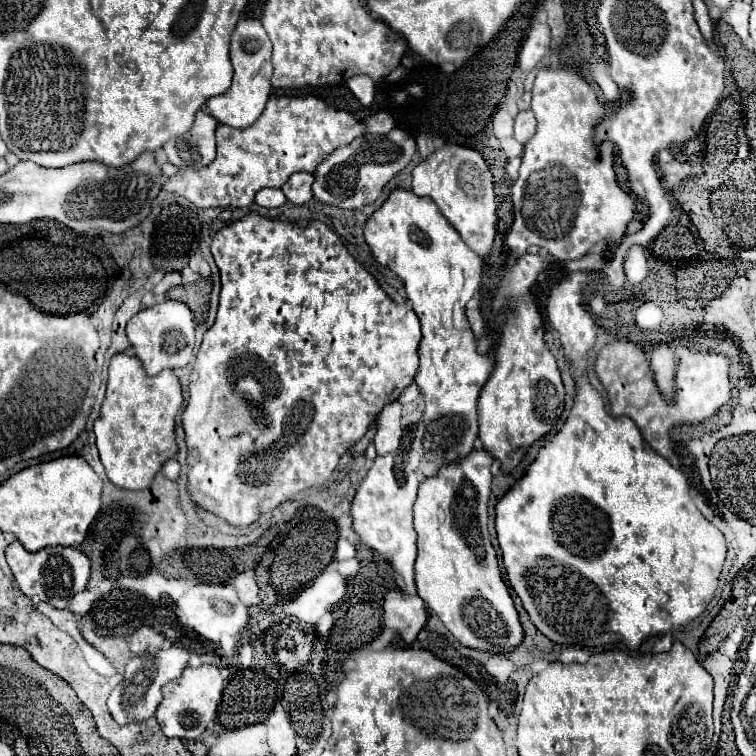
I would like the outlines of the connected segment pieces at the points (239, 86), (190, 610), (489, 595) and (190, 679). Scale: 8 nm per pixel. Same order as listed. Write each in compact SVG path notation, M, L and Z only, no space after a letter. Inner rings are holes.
M240 19L236 25L236 31L232 35L232 45L230 45L230 57L232 57L232 65L234 65L232 87L228 89L228 93L212 97L206 103L208 111L212 113L212 117L216 117L218 123L244 129L244 127L250 127L262 115L264 105L272 91L270 51L272 51L272 43L266 35L266 29L262 27L262 23L258 19Z
M194 583L192 587L186 589L182 599L178 601L176 609L178 619L194 629L198 635L206 637L208 641L218 643L222 649L234 647L240 639L240 631L244 629L244 623L248 623L248 605L242 603L238 597L236 589L230 585L204 585L204 583Z
M474 449L466 459L442 467L436 477L418 487L414 505L414 529L418 533L416 591L460 645L506 655L522 643L524 629L488 533L490 465L492 457ZM474 527L482 533L482 543L468 543L466 535Z
M212 665L188 667L180 679L164 685L164 701L156 711L156 719L160 723L162 733L166 737L178 737L178 739L200 737L206 731L208 723L214 721L218 715L222 691L224 691L224 681L216 667Z

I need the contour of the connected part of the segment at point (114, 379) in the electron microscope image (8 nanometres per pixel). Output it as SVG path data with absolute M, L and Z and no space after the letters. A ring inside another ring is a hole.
M118 353L110 361L108 371L108 389L106 399L102 403L100 417L94 421L96 445L100 451L100 461L106 469L108 479L122 489L146 489L162 465L178 453L176 445L176 415L182 409L182 387L172 369L164 369L156 377L146 375L138 357L128 357L126 353Z

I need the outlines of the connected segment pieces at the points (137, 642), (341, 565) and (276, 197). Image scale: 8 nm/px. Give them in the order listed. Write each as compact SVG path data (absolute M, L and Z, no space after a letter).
M140 627L132 637L130 637L130 651L134 655L142 655L150 649L160 649L162 645L162 635L156 633L152 627Z
M351 558L336 563L337 571L346 579L356 575L360 569L360 562L356 558Z
M264 189L264 191L256 193L256 203L260 207L274 209L274 207L282 207L286 203L286 197L284 197L284 193L280 189Z

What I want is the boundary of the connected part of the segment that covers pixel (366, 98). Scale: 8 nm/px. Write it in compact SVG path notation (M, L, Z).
M354 75L348 81L348 87L350 87L350 91L356 95L356 99L362 105L370 105L372 103L376 89L374 89L374 81L368 75Z

